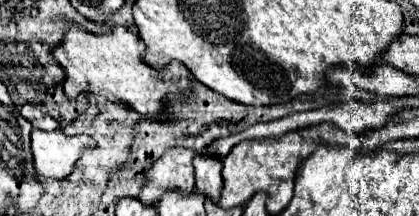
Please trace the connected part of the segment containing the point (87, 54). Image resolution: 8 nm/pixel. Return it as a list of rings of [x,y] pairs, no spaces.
[[[68,22],[64,36],[66,38],[60,44],[52,46],[52,56],[66,74],[64,92],[68,98],[76,98],[82,92],[96,92],[108,100],[130,106],[142,116],[158,118],[164,112],[162,100],[166,100],[166,94],[176,96],[190,88],[192,74],[180,62],[170,62],[162,70],[148,66],[140,58],[144,52],[144,42],[126,26],[116,26],[106,34],[92,34],[78,22]]]

